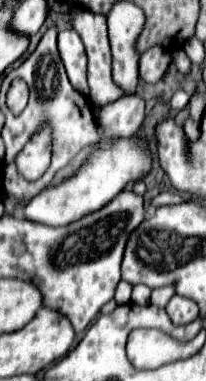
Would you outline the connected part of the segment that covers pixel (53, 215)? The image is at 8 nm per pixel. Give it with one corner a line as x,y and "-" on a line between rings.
112,138
102,142
96,152
92,152
86,166
82,166
72,178
64,180
56,188
42,190
36,194
26,206
24,216
28,220
48,224
48,226
64,226
74,222
94,210
106,206
116,194
120,194
128,182
136,182
150,172
150,152
138,138

